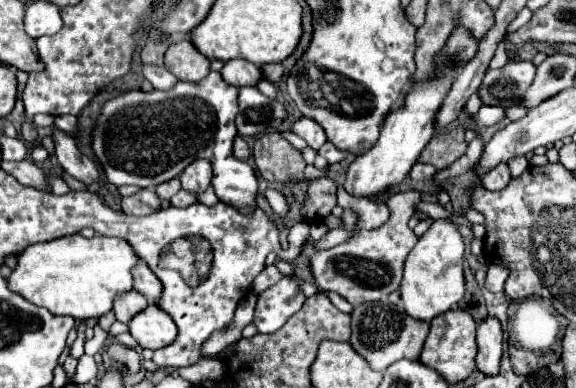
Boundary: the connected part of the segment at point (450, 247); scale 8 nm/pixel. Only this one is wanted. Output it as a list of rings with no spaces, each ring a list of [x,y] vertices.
[[[451,217],[433,221],[433,225],[419,237],[417,245],[405,261],[405,275],[401,283],[401,299],[405,311],[419,321],[431,321],[435,315],[455,307],[465,293],[463,279],[463,237],[459,225]]]

